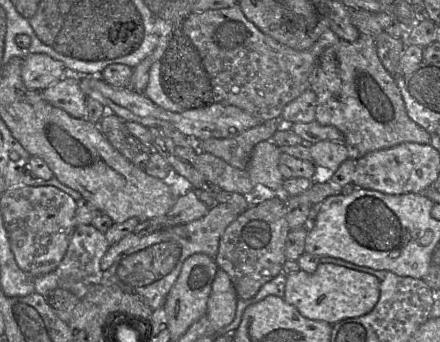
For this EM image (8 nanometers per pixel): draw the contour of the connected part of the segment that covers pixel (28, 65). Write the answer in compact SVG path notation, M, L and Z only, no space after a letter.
M45 53L27 55L21 69L24 85L35 91L43 91L68 73L64 63Z

